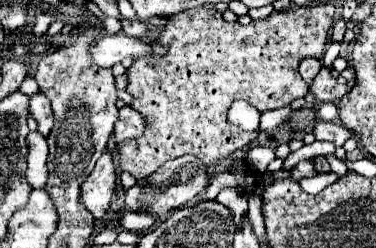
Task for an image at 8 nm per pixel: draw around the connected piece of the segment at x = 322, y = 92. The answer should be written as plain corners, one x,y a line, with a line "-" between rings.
321,68
321,72
313,78
311,86
309,86
309,92
315,96
317,102
333,102
333,104
339,104
339,100
347,94
347,88
345,84
337,82
329,68

